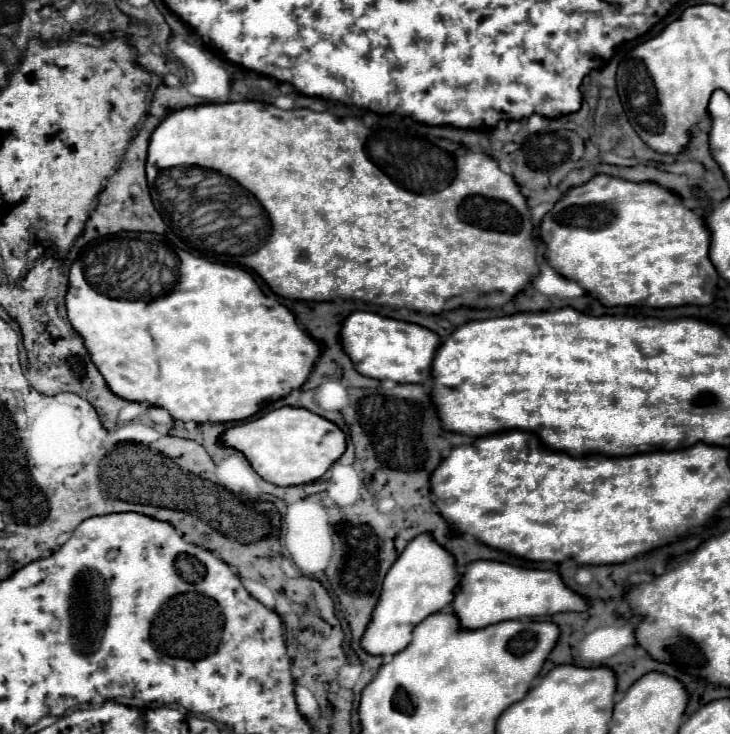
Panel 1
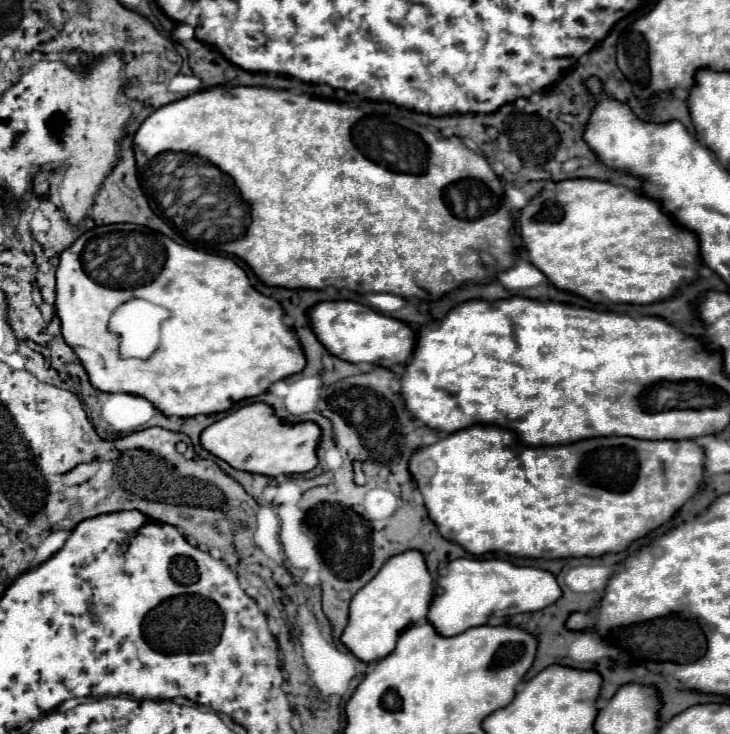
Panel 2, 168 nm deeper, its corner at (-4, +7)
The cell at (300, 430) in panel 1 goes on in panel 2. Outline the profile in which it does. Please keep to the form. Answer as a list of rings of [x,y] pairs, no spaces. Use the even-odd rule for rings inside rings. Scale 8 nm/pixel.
[[[253,402],[229,412],[201,432],[201,444],[211,454],[229,462],[237,470],[281,476],[281,474],[303,474],[319,464],[317,450],[321,442],[321,426],[313,420],[289,424],[277,416],[273,406],[265,402]]]

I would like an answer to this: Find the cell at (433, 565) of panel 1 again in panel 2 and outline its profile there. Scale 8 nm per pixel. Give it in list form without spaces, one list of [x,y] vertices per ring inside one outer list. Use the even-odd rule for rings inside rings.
[[[403,552],[387,560],[375,580],[361,588],[349,608],[349,624],[341,636],[343,644],[363,662],[375,662],[393,652],[401,632],[409,622],[417,624],[427,618],[427,608],[435,598],[435,578],[427,572],[427,562],[419,552]]]

